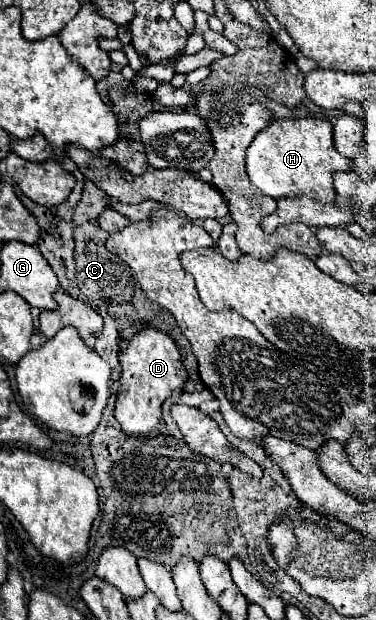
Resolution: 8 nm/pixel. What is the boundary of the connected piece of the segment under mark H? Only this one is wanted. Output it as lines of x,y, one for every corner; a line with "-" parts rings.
297,118
295,122
271,122
247,148
245,168
249,180
271,198
309,196
317,202
335,202
333,174
349,172
353,162
333,146
333,126
327,118

